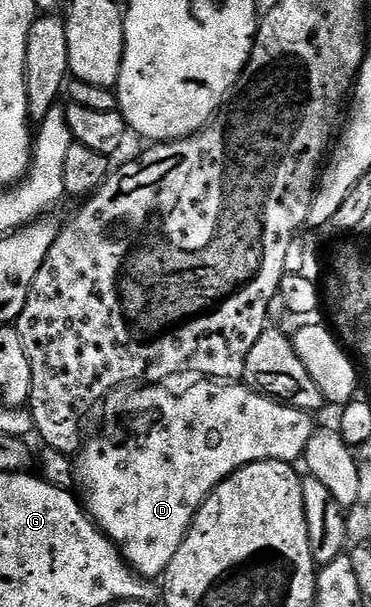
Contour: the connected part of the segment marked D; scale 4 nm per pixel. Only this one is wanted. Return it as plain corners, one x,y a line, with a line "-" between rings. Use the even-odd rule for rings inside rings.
196,382
200,383
178,393
178,401
164,411
162,425
154,431
140,425
136,417
138,399
131,393
125,394
116,407
120,427
106,428
105,440
92,439
89,443
87,440
74,463
79,486
84,486
82,502
96,526
120,550
125,563
137,575
153,581
159,580
170,561
174,561
174,553
178,553
178,545
182,545
198,509
219,483
238,469
258,461
295,464
303,456
314,430
309,412
285,407
267,395
259,395
243,382

